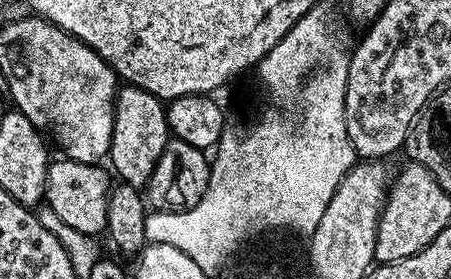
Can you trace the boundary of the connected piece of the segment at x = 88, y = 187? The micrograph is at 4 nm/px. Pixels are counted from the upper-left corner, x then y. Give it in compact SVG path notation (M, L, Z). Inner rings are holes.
M66 158L58 159L52 159L47 165L45 204L52 207L61 221L73 227L74 230L98 237L106 229L107 203L111 201L113 180L108 169L106 167L103 169L99 164L86 164Z

